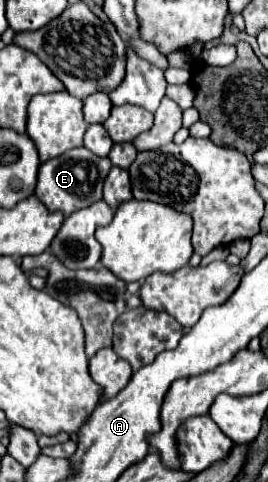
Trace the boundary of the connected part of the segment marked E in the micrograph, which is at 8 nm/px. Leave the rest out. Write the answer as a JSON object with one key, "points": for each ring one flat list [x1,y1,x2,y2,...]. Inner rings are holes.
{"points":[[85,147,69,149,67,153,41,165,35,195,49,211,61,211,63,215,69,215,77,209,89,207,91,203,101,199,103,181,105,181,109,169,111,169,109,157,95,157,95,153,91,153]]}

